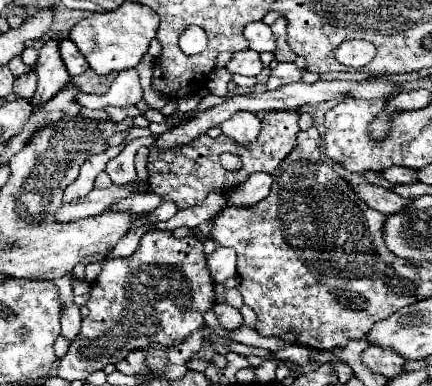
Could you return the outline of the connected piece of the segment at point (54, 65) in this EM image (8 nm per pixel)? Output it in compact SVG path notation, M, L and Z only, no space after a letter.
M58 31L40 49L40 55L38 55L38 61L36 61L36 69L34 69L36 75L38 75L38 89L36 89L36 95L30 101L34 111L38 111L38 107L42 103L52 99L64 87L64 83L70 79L68 71L64 69L64 61L60 57L60 49L58 49L58 43L62 39L68 39L68 31L64 31L64 33Z

